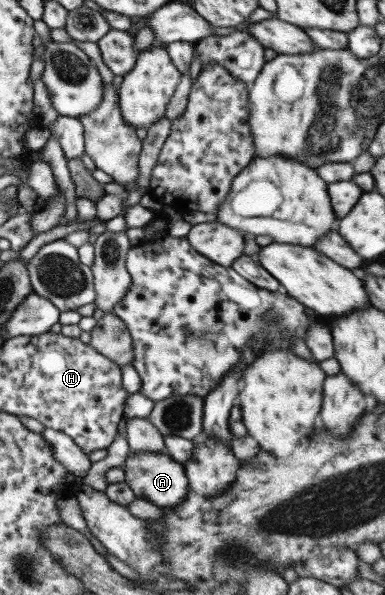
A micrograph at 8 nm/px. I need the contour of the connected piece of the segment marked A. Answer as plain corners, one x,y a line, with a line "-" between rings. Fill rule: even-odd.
133,453
131,457
127,457
122,469
125,472
124,482
134,491
136,497
151,501
164,510
177,507
189,491
184,465
171,459
167,453

